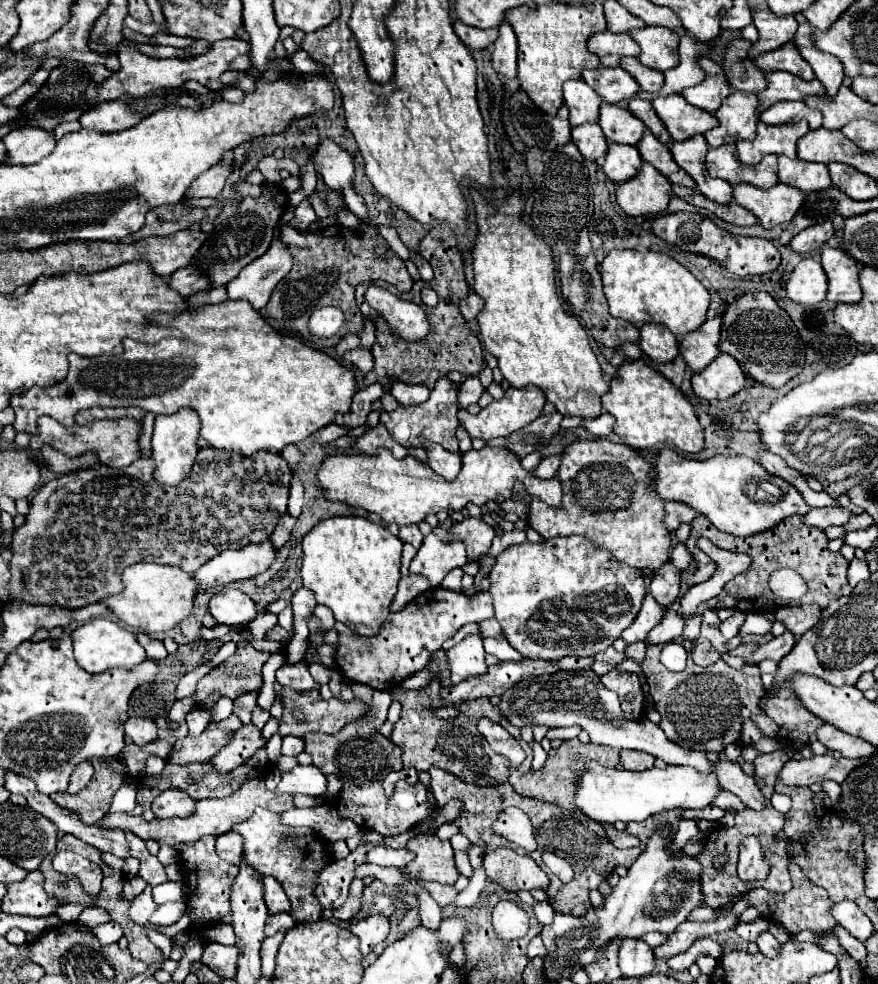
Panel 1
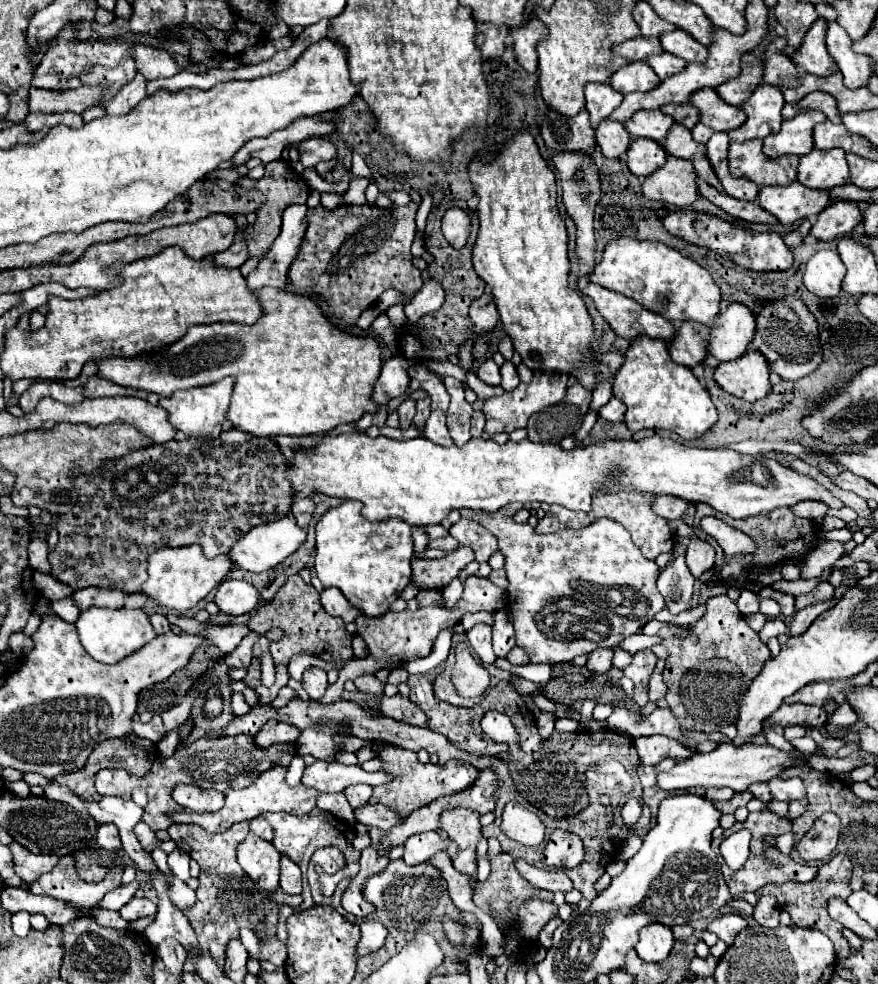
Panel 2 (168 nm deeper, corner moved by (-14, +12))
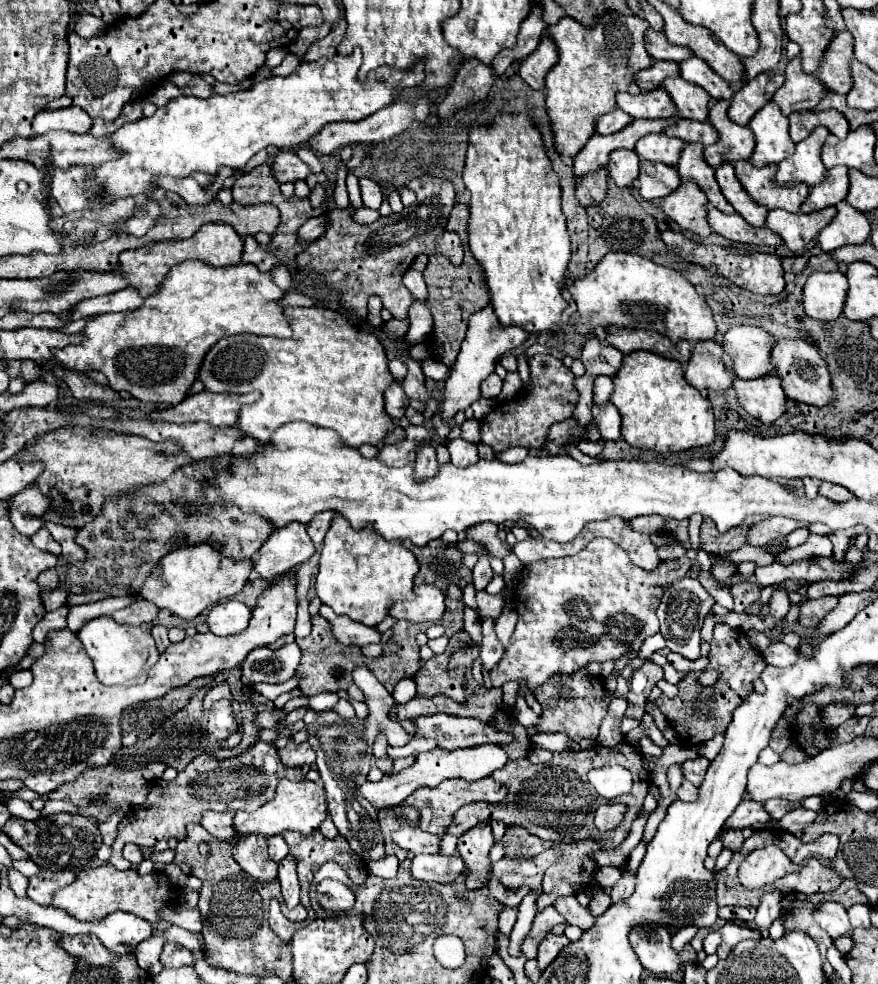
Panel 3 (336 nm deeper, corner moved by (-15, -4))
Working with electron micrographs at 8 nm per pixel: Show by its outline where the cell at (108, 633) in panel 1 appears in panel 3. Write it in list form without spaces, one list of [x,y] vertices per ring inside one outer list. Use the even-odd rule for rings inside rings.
[[[98,616],[98,618],[88,620],[80,628],[78,638],[84,644],[84,650],[94,664],[96,678],[104,686],[142,684],[148,678],[150,668],[156,664],[156,660],[160,656],[158,650],[156,650],[154,638],[146,628],[130,626],[130,624],[118,624],[118,622],[112,620],[112,616]]]

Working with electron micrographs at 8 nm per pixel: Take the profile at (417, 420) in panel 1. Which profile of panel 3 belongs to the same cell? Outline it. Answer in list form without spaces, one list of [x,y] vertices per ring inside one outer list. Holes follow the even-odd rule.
[[[456,438],[456,440],[450,440],[448,442],[448,450],[450,450],[450,456],[452,456],[452,464],[456,466],[470,466],[470,464],[476,464],[480,458],[478,458],[478,450],[476,450],[476,444],[472,442],[466,442],[462,438]]]

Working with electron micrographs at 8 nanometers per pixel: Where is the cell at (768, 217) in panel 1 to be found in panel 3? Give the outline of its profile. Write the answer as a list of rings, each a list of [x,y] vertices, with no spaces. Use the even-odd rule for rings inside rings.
[[[834,206],[812,214],[792,214],[786,210],[770,210],[766,218],[766,226],[774,234],[778,234],[792,252],[800,252],[812,240],[818,238],[820,230],[826,224],[830,224],[834,216],[836,216]]]

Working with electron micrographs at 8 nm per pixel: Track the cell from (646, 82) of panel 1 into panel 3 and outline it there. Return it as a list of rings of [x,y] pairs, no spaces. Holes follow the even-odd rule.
[[[680,76],[674,78],[666,78],[664,80],[664,90],[672,96],[676,108],[678,108],[678,116],[682,118],[690,118],[690,120],[708,120],[708,108],[712,102],[712,96],[708,96],[708,92],[704,92],[704,88],[686,82]]]

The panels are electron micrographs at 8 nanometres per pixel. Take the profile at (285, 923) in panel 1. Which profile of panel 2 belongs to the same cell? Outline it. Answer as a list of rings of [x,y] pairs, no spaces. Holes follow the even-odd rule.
[[[249,822],[233,824],[223,834],[209,834],[207,830],[203,830],[195,824],[183,824],[183,826],[181,824],[171,824],[167,832],[169,832],[171,840],[181,850],[185,850],[193,860],[197,860],[197,864],[201,866],[197,902],[191,908],[185,910],[185,916],[189,918],[189,922],[191,922],[195,934],[197,934],[199,952],[209,954],[215,960],[215,964],[219,964],[223,968],[225,946],[231,938],[239,936],[239,928],[245,926],[245,928],[255,930],[255,924],[259,920],[267,920],[267,938],[261,942],[261,958],[271,960],[275,966],[283,968],[283,964],[287,960],[287,948],[275,936],[277,920],[279,920],[279,908],[283,904],[299,906],[303,900],[295,898],[295,896],[289,896],[279,888],[279,894],[275,894],[273,900],[263,900],[263,906],[261,906],[261,894],[253,892],[251,882],[245,878],[245,872],[241,870],[241,866],[237,862],[237,846],[247,836]]]

